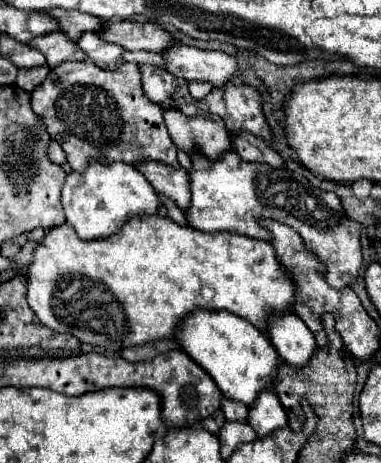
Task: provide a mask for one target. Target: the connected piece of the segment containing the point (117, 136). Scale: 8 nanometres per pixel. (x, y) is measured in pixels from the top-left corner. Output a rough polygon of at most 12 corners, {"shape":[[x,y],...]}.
{"shape":[[53,67],[31,107],[73,171],[179,167],[139,67]]}

